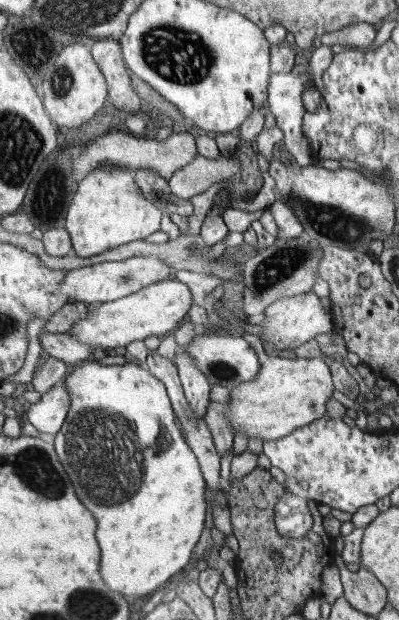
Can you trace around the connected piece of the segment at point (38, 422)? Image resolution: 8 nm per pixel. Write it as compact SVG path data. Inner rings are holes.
M64 382L55 385L50 391L41 394L38 403L27 409L27 421L43 435L56 435L66 424L70 409L70 394L64 389Z

